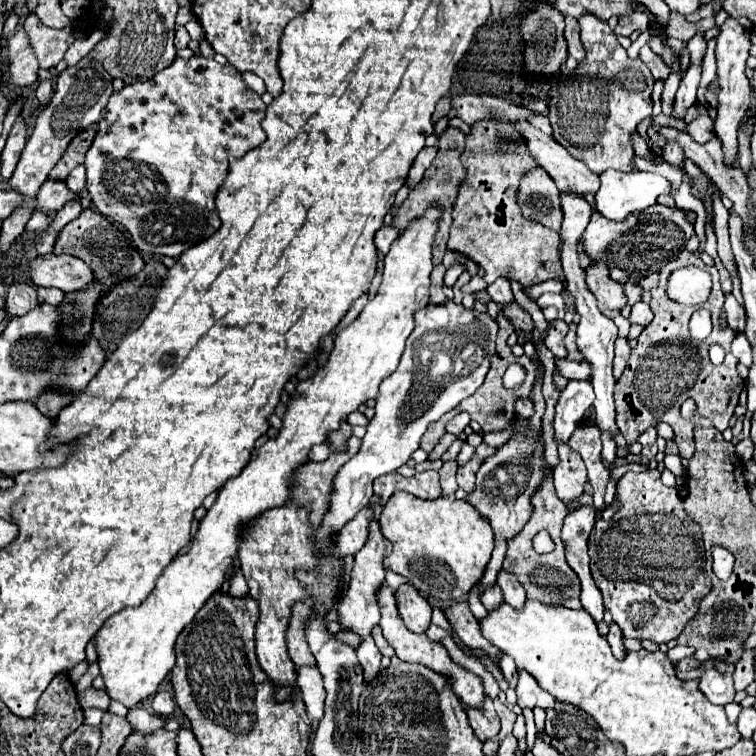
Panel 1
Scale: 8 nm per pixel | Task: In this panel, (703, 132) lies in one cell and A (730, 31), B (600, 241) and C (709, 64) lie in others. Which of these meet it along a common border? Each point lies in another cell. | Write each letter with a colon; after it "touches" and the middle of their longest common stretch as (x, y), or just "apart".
A: touches (713, 128)
B: apart
C: touches (703, 103)

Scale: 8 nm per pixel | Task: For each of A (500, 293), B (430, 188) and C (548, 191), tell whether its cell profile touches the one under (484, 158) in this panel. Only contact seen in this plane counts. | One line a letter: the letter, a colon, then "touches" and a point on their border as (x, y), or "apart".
A: touches (499, 277)
B: touches (457, 192)
C: touches (519, 206)

